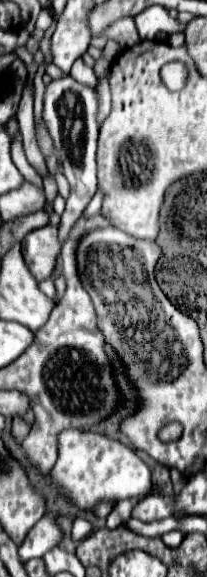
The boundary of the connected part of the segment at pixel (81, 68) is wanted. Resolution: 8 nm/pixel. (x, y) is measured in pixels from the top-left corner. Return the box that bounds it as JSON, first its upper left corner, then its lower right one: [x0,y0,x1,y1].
[71,56,97,86]

